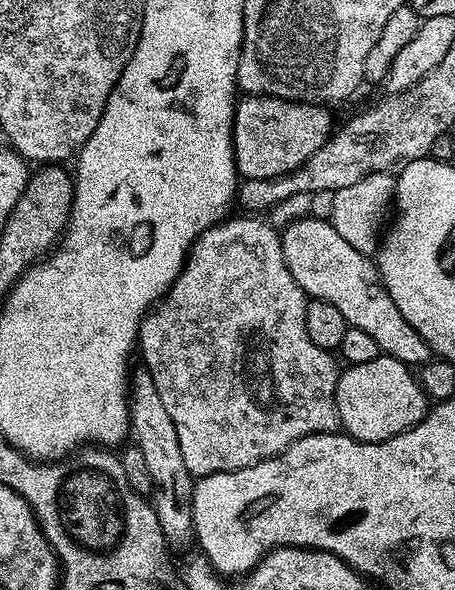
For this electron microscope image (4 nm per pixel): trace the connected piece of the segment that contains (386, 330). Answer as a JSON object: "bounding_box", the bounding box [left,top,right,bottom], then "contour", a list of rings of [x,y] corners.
{"bounding_box":[280,219,432,366],"contour":[[[329,219],[297,220],[281,229],[280,235],[284,262],[309,299],[323,300],[336,306],[336,310],[344,314],[347,325],[356,330],[365,330],[376,346],[380,346],[384,356],[391,356],[411,366],[421,366],[432,360],[428,342],[424,342],[424,338],[420,338],[420,334],[416,334],[416,330],[404,322],[404,314],[396,310],[396,302],[392,302],[378,277],[377,263],[344,242]]]}

